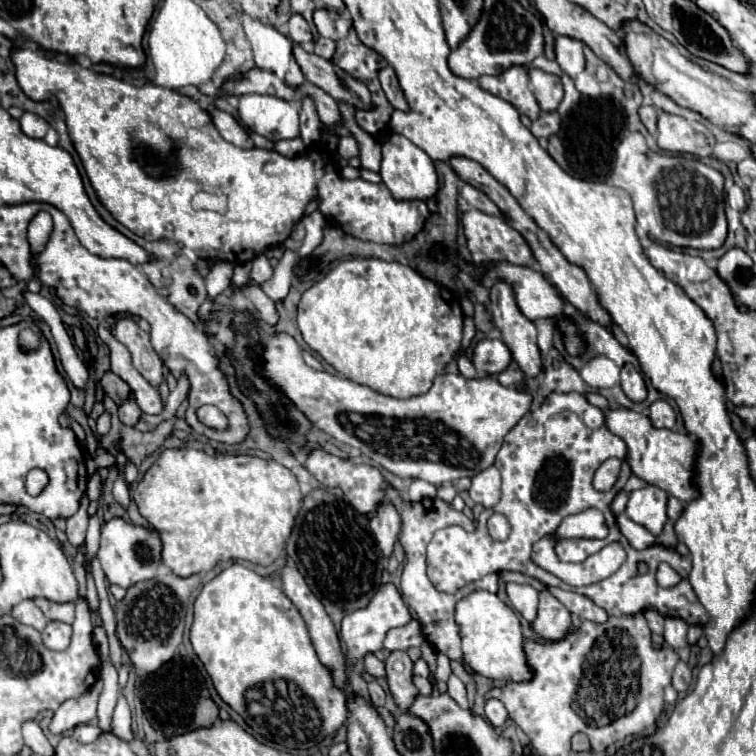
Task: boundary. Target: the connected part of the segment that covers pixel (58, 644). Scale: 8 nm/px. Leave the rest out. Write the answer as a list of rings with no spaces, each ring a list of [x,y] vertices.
[[[50,621],[46,625],[46,629],[42,629],[42,641],[48,649],[52,651],[62,651],[70,645],[70,637],[72,637],[72,627],[68,623],[60,623],[60,621]]]

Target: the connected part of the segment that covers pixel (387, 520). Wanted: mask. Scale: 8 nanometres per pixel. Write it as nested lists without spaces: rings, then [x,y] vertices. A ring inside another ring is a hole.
[[[384,503],[378,507],[378,515],[370,521],[372,533],[382,549],[382,553],[388,557],[394,549],[394,541],[398,539],[400,533],[400,517],[398,517],[398,509],[394,509],[394,505]]]

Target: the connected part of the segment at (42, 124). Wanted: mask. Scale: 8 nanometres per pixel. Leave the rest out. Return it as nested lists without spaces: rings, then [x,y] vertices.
[[[24,113],[24,115],[20,117],[20,127],[22,127],[22,131],[24,131],[28,137],[42,139],[42,137],[46,135],[46,131],[48,131],[50,125],[48,125],[42,117],[38,117],[38,115],[34,115],[34,113]]]

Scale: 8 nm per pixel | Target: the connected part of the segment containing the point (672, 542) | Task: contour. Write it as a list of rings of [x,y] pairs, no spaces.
[[[668,521],[666,525],[664,525],[664,531],[656,537],[656,545],[664,545],[664,547],[668,547],[668,549],[674,549],[676,547],[676,535],[674,535],[674,525],[672,525],[672,521]]]

